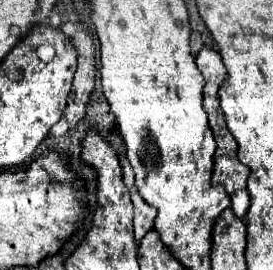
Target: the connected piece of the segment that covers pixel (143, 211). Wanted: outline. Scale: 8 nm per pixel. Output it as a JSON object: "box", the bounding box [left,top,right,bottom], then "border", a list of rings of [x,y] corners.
{"box":[130,188,156,242],"border":[[[138,188],[130,190],[132,196],[132,204],[134,204],[134,238],[136,242],[140,242],[140,238],[154,228],[154,218],[156,218],[156,210],[144,202],[144,198],[140,196]]]}

